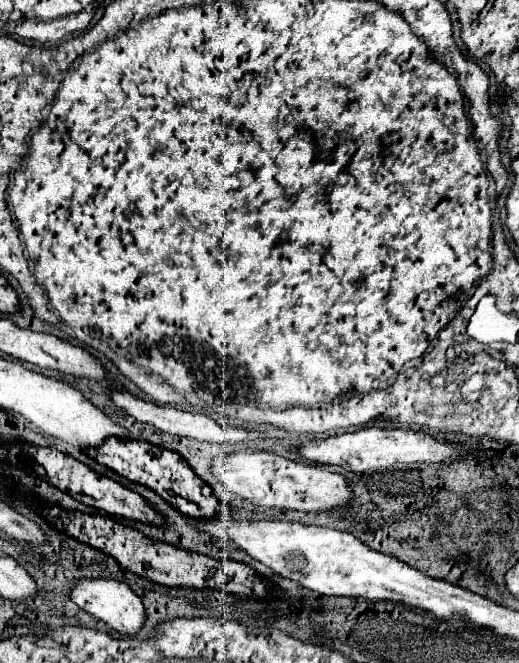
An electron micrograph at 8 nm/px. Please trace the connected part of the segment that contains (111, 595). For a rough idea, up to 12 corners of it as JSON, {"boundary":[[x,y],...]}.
{"boundary":[[80,579],[70,599],[118,633],[140,631],[140,597],[114,579]]}

